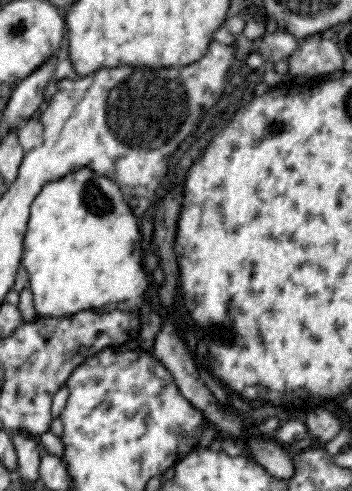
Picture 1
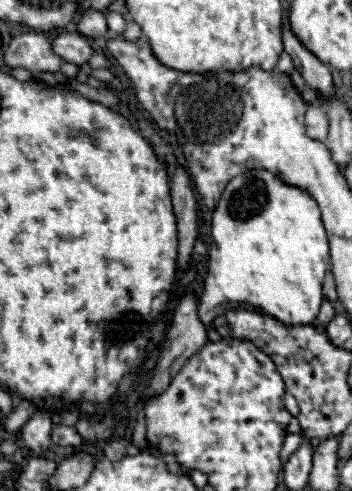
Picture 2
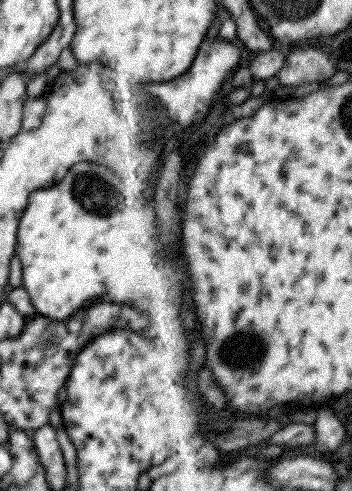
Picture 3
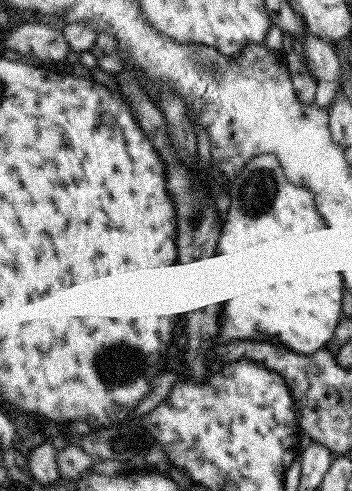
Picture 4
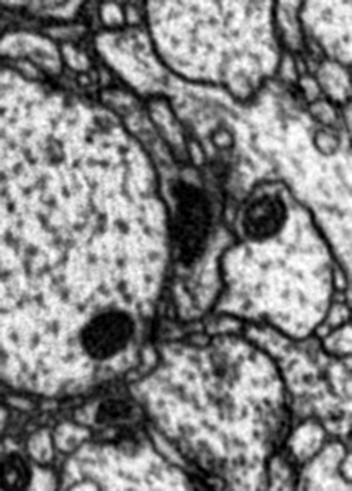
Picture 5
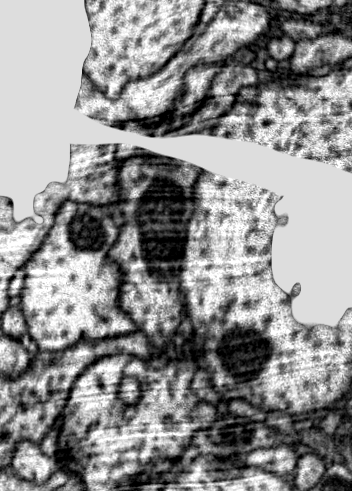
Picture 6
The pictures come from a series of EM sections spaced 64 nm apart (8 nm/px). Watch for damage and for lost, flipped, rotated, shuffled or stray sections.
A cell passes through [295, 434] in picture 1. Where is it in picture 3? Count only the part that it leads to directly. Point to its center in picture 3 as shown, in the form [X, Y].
[298, 435]

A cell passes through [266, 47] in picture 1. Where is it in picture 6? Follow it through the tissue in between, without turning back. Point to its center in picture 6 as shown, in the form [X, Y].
[279, 49]

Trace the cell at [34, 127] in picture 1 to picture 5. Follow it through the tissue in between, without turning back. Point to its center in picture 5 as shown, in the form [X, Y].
[324, 110]

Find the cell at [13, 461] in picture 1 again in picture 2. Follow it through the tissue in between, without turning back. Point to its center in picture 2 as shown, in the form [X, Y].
[351, 440]

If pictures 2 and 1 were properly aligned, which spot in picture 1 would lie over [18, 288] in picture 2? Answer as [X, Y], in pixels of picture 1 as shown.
[337, 289]

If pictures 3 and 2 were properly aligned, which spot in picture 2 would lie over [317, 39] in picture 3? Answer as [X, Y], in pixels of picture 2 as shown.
[18, 25]

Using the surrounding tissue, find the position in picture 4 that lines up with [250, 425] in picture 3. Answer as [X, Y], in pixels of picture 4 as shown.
[104, 440]

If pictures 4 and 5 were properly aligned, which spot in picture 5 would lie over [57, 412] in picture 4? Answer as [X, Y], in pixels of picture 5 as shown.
[51, 391]

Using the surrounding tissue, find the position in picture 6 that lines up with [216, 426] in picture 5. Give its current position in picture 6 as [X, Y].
[133, 443]

